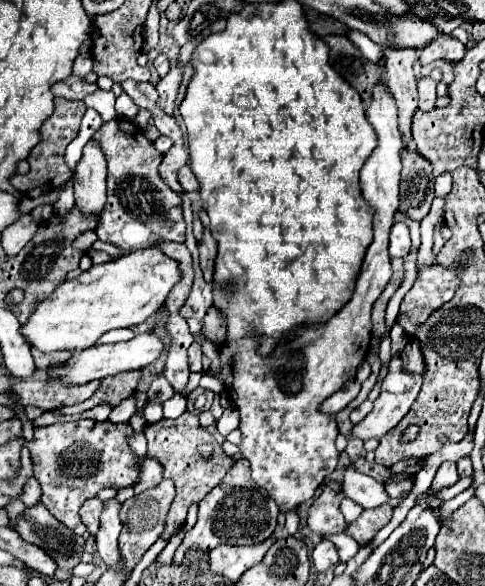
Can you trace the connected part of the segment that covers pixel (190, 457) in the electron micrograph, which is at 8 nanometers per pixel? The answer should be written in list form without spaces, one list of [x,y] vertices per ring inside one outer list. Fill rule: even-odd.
[[[188,410],[180,418],[174,418],[174,420],[162,418],[156,424],[150,424],[144,434],[148,438],[148,454],[162,462],[164,478],[174,480],[174,484],[176,484],[176,500],[170,508],[168,524],[162,534],[164,538],[170,538],[174,532],[178,532],[184,526],[188,506],[194,502],[200,502],[224,478],[224,474],[230,470],[234,460],[230,460],[226,456],[226,452],[216,444],[216,440],[200,426],[198,414],[190,414]],[[198,444],[214,444],[216,446],[214,458],[206,460],[206,458],[198,456],[198,448],[196,448]]]

